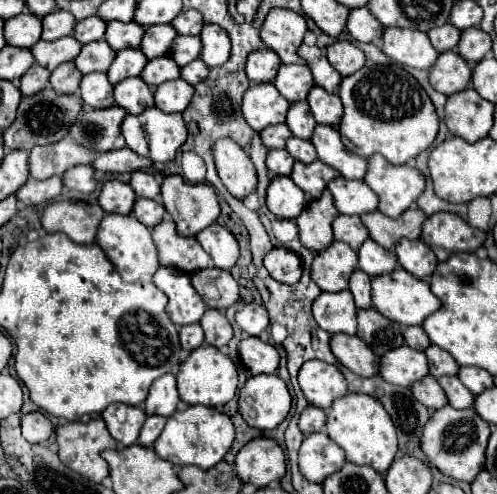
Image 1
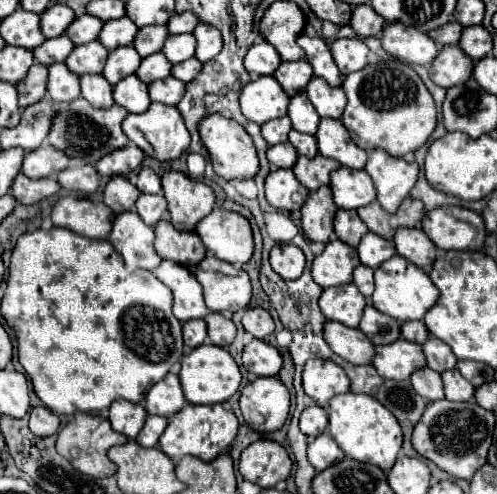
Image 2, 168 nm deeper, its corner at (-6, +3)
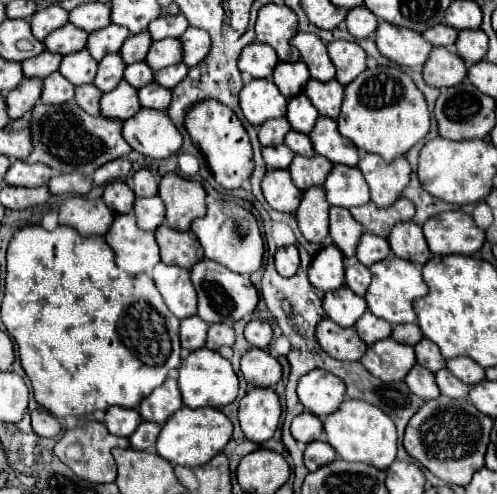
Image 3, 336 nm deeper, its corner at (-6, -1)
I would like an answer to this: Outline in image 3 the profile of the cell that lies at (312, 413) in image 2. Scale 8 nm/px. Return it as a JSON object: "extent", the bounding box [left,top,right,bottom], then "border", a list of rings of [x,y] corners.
{"extent":[292,412,324,442],"border":[[[302,412],[298,414],[294,420],[292,420],[292,436],[298,440],[298,442],[314,442],[314,440],[320,440],[322,438],[322,432],[324,432],[324,424],[322,420],[312,414],[312,412]]]}

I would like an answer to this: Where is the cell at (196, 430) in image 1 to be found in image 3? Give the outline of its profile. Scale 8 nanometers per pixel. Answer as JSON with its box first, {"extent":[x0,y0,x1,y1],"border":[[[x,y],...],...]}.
{"extent":[156,406,234,466],"border":[[[182,406],[162,426],[160,438],[156,442],[156,452],[172,464],[200,466],[200,464],[206,464],[210,458],[214,458],[216,454],[222,452],[222,448],[232,438],[232,430],[234,430],[232,422],[218,408],[196,408],[196,410],[192,410],[188,406]]]}

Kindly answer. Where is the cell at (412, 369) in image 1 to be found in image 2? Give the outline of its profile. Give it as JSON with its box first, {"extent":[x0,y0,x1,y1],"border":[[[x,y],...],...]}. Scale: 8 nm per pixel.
{"extent":[372,338,426,380],"border":[[[398,338],[392,344],[376,346],[372,364],[388,380],[406,380],[414,370],[426,366],[426,358],[420,344]]]}

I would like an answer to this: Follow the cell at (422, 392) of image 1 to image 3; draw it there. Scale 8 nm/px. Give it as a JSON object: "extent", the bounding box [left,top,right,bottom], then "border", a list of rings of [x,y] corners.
{"extent":[404,364,440,400],"border":[[[416,364],[408,372],[408,376],[406,376],[404,382],[422,400],[432,400],[432,398],[438,398],[440,396],[440,390],[438,390],[438,384],[434,380],[434,374],[430,370],[426,370],[424,366],[420,366],[420,364]]]}

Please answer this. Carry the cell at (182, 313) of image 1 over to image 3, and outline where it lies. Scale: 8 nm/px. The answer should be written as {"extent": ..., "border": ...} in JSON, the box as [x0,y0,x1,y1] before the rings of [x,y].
{"extent":[152,262,198,320],"border":[[[160,262],[158,266],[154,266],[152,270],[152,278],[156,288],[160,290],[168,310],[184,320],[190,316],[196,316],[196,304],[198,304],[198,296],[196,290],[190,282],[190,272],[182,270],[178,266],[168,266],[164,262]]]}

